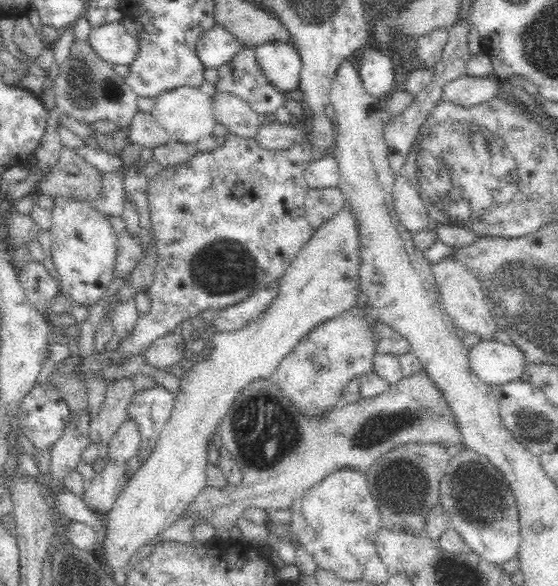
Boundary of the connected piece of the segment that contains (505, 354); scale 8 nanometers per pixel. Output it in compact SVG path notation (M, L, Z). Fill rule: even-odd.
M483 340L470 349L470 366L476 376L491 386L518 380L528 365L522 347Z

